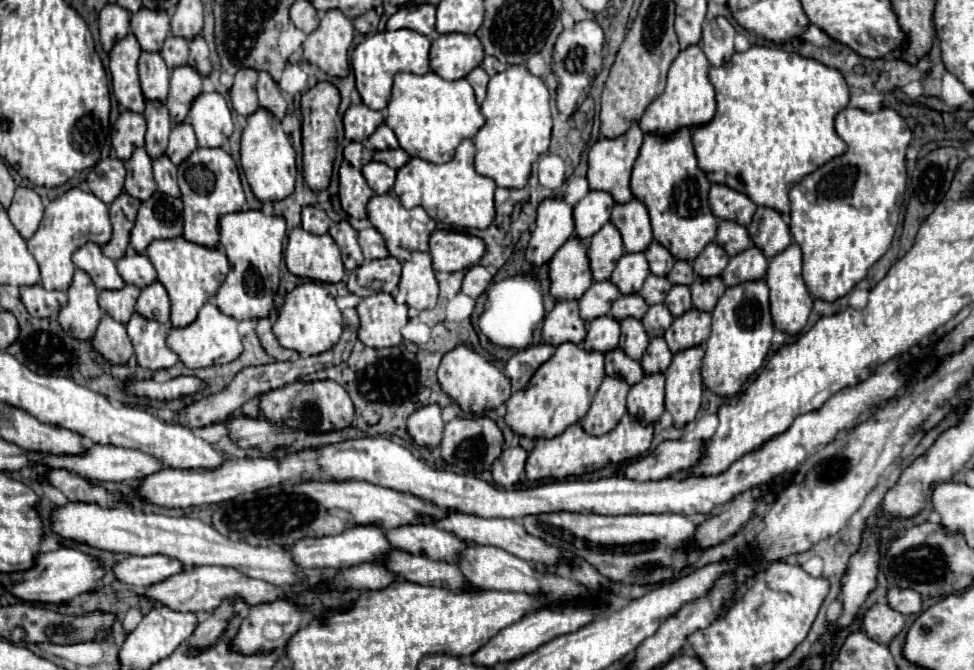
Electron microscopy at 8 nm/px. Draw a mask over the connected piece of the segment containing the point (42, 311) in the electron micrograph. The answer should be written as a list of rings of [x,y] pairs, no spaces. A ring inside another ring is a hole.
[[[42,284],[20,286],[20,298],[30,316],[56,318],[58,310],[66,304],[68,296],[62,290],[46,290]]]

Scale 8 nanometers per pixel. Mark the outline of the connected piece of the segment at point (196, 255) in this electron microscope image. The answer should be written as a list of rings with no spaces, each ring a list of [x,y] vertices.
[[[176,236],[170,240],[152,240],[146,254],[158,272],[158,280],[168,290],[172,302],[172,326],[188,326],[196,318],[202,304],[216,294],[216,288],[220,286],[230,268],[222,248],[200,246],[188,242],[184,236]]]

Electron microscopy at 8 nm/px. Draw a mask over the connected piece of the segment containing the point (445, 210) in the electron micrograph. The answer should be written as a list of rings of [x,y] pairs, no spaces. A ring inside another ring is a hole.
[[[464,140],[450,162],[430,164],[422,158],[410,158],[398,172],[394,192],[404,208],[422,206],[428,216],[452,228],[486,228],[494,220],[494,182],[474,172],[474,144]]]

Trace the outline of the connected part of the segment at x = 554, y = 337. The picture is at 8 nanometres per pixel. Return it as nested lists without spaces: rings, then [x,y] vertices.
[[[558,300],[552,312],[544,318],[542,336],[548,344],[558,346],[564,340],[580,344],[586,336],[586,322],[578,314],[576,300]]]

